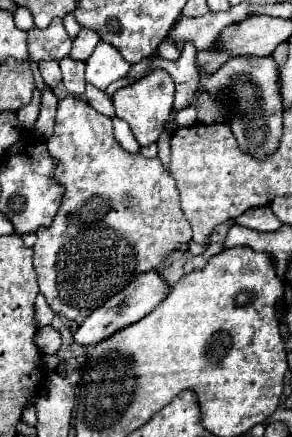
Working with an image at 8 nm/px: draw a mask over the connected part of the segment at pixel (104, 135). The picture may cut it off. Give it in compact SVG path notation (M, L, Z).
M72 95L58 101L54 133L46 141L46 147L60 161L56 179L66 187L66 195L50 227L40 227L36 231L34 269L40 293L46 297L54 313L80 321L96 311L96 307L102 307L102 303L116 295L116 291L122 291L136 275L160 265L160 261L170 251L176 251L180 243L188 243L192 229L182 213L172 175L164 171L158 159L146 159L140 153L128 153L122 149L114 139L112 119L92 109L88 103Z

